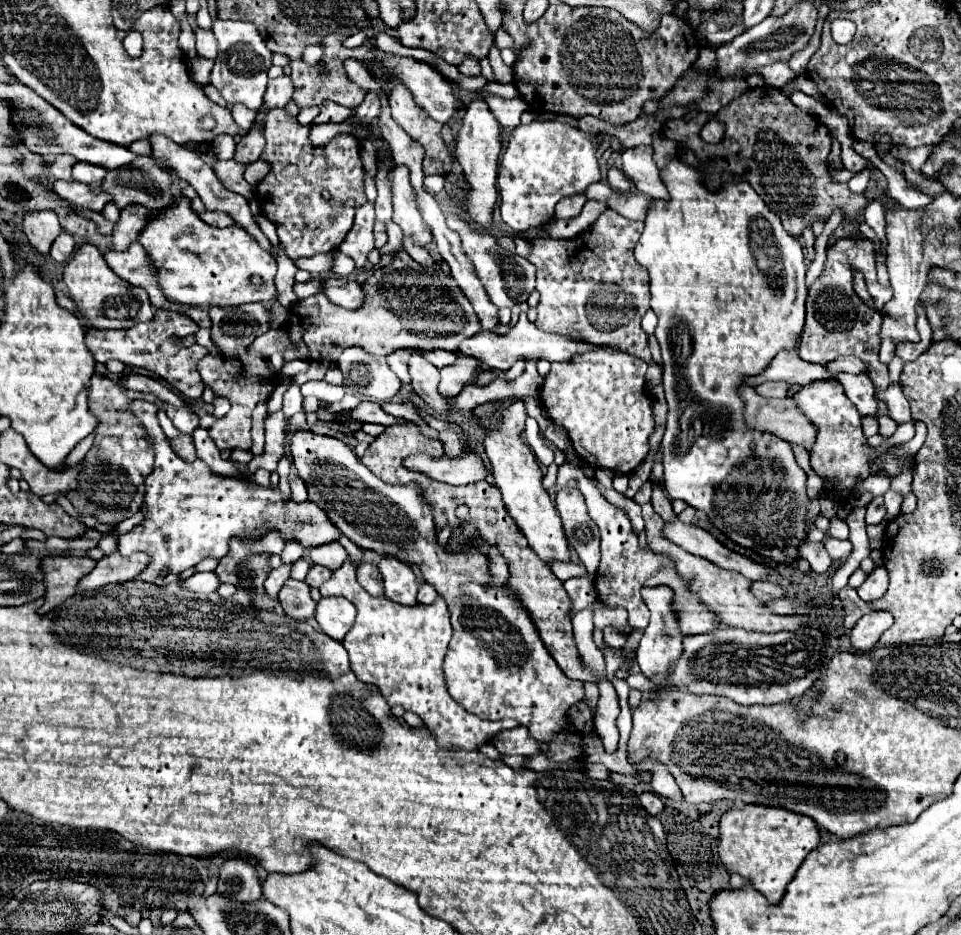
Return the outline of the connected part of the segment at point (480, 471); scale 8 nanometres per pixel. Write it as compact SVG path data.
M466 448L466 454L462 454L462 458L432 458L428 454L412 454L404 464L410 470L426 472L432 480L446 482L450 486L466 486L490 476L482 456L470 448Z

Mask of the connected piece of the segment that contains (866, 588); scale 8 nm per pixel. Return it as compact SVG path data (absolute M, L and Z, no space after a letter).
M876 566L868 578L864 580L864 584L858 588L858 596L866 602L872 602L872 600L878 600L884 596L884 592L888 590L888 574L886 574L886 568L884 566Z

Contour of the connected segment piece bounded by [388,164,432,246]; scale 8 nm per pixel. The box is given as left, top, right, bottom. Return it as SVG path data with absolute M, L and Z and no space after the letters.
M392 164L388 174L390 174L390 184L392 184L394 222L402 228L404 236L414 240L414 244L424 246L424 244L432 242L430 228L422 222L422 216L416 208L414 192L412 192L412 186L410 186L410 180L408 180L406 166L400 168L398 164Z

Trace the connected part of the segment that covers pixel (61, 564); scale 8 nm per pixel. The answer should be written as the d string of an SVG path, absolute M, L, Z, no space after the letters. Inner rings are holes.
M46 556L40 560L40 570L46 582L44 606L38 614L58 608L68 596L76 592L76 584L96 566L96 560L88 556Z

